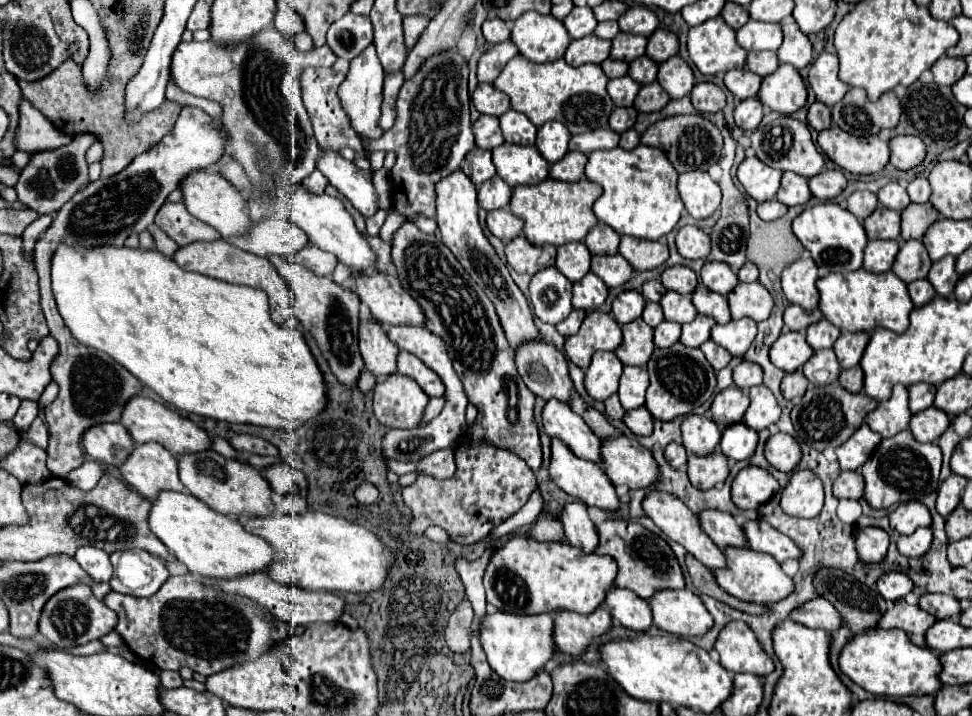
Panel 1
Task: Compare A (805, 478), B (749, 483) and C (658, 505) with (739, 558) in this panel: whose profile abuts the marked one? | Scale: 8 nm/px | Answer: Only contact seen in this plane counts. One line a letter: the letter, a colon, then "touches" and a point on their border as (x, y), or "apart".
A: apart
B: apart
C: touches (725, 561)

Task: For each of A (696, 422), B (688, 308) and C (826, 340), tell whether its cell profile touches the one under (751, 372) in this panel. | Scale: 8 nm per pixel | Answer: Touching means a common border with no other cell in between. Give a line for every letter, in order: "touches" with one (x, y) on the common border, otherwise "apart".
A: apart
B: apart
C: apart

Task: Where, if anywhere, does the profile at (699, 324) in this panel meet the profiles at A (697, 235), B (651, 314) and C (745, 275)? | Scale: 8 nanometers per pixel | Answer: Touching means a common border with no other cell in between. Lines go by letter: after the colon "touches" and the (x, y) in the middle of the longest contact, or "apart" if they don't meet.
A: apart
B: apart
C: apart

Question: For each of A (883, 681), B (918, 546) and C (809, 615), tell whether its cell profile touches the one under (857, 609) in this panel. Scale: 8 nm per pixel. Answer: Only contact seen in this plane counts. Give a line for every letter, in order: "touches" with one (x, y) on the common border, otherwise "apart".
A: touches (866, 630)
B: apart
C: touches (834, 607)

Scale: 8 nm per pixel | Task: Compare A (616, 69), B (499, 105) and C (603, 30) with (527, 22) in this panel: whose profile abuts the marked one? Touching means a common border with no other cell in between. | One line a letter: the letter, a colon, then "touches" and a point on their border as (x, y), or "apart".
A: apart
B: apart
C: apart

